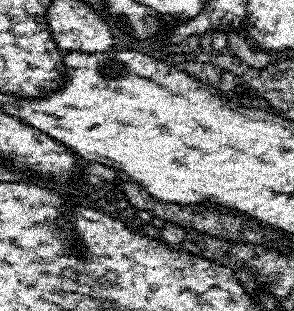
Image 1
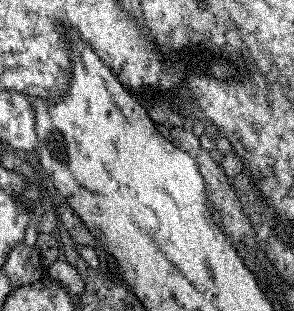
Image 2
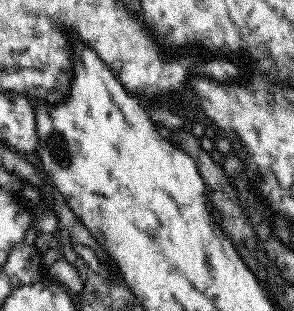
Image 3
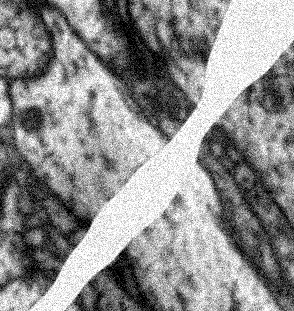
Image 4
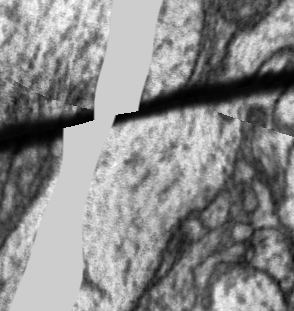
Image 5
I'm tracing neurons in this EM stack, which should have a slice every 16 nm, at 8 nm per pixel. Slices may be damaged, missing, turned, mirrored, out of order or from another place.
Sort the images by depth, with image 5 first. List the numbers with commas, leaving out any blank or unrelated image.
5, 4, 1, 2, 3

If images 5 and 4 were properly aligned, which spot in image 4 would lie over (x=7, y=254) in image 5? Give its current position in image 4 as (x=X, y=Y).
(x=265, y=302)

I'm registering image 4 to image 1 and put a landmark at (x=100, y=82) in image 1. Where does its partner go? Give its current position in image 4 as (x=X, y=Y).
(x=44, y=109)

